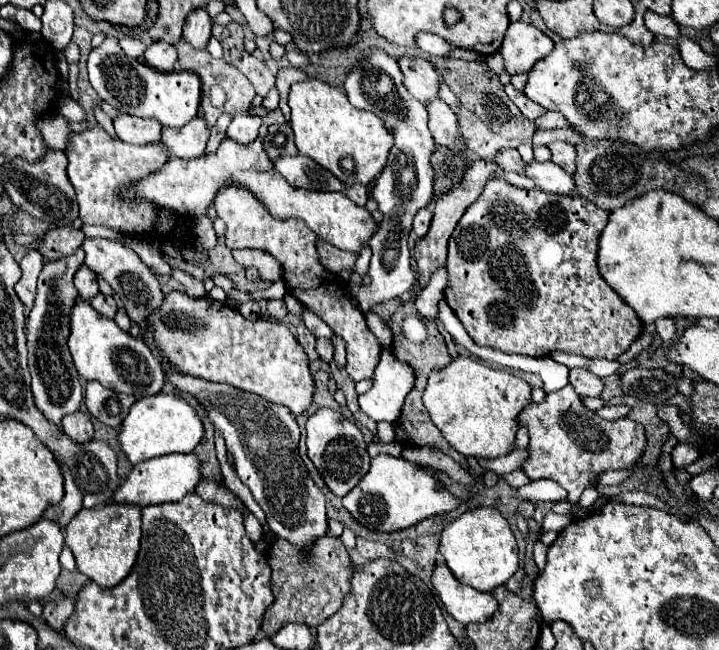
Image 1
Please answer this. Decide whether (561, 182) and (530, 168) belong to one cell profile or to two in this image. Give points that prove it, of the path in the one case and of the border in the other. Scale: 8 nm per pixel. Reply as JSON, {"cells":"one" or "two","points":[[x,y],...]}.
{"cells":"one","points":[[545,172]]}

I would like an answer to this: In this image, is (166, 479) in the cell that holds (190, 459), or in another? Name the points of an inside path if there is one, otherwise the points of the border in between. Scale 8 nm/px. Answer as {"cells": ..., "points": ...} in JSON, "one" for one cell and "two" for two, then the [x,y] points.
{"cells":"one","points":[[179,473]]}

